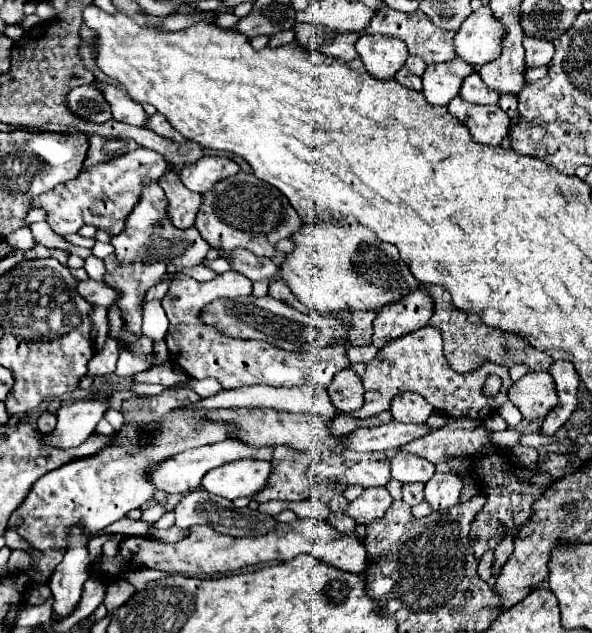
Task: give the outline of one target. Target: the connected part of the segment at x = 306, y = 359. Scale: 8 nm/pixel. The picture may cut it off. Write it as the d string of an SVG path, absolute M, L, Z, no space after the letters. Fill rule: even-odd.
M226 271L208 283L200 283L188 275L178 273L166 297L162 299L162 307L170 321L166 333L166 345L170 351L170 361L180 365L194 379L214 377L226 389L254 385L254 383L268 383L272 387L304 387L312 383L330 385L334 373L340 369L350 367L346 361L346 347L344 345L330 345L312 353L294 353L278 349L266 341L246 341L246 339L232 339L218 331L214 325L202 321L202 311L214 299L236 299L240 295L252 293L252 281L238 271Z

